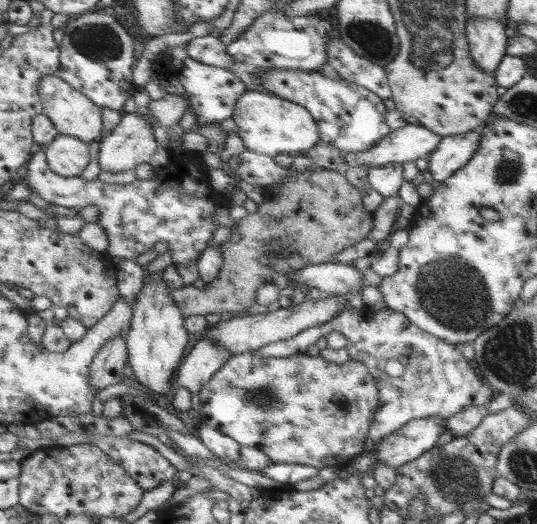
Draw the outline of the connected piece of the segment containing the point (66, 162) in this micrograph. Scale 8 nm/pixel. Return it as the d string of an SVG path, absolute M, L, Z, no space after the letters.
M60 132L60 136L46 146L46 154L52 170L70 178L80 176L90 164L88 142L64 132Z

